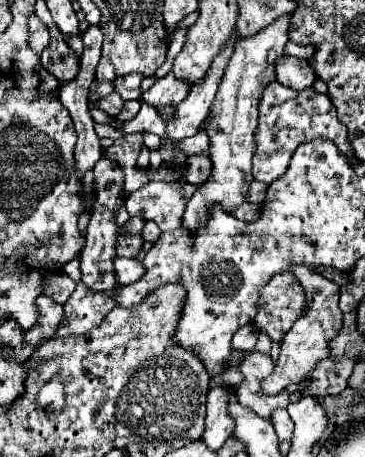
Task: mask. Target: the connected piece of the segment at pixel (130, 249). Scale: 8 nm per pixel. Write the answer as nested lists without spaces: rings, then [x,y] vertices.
[[[119,233],[117,235],[117,257],[137,257],[143,247],[141,233]]]

